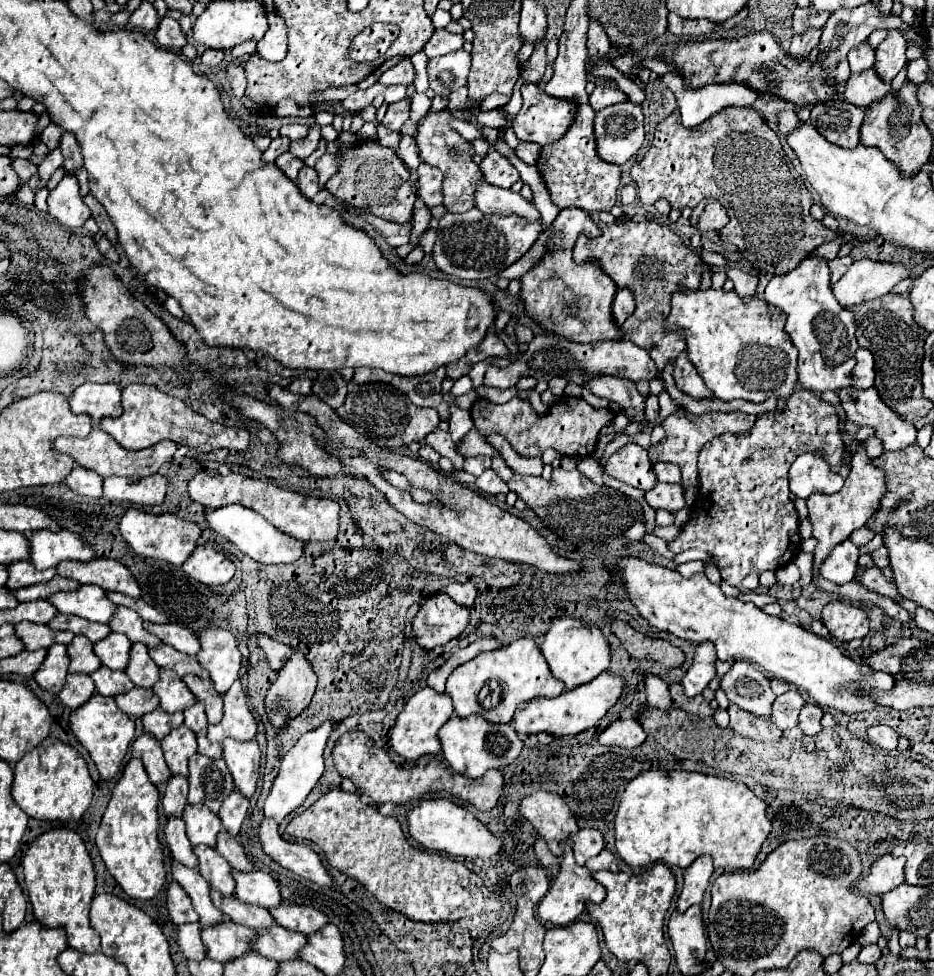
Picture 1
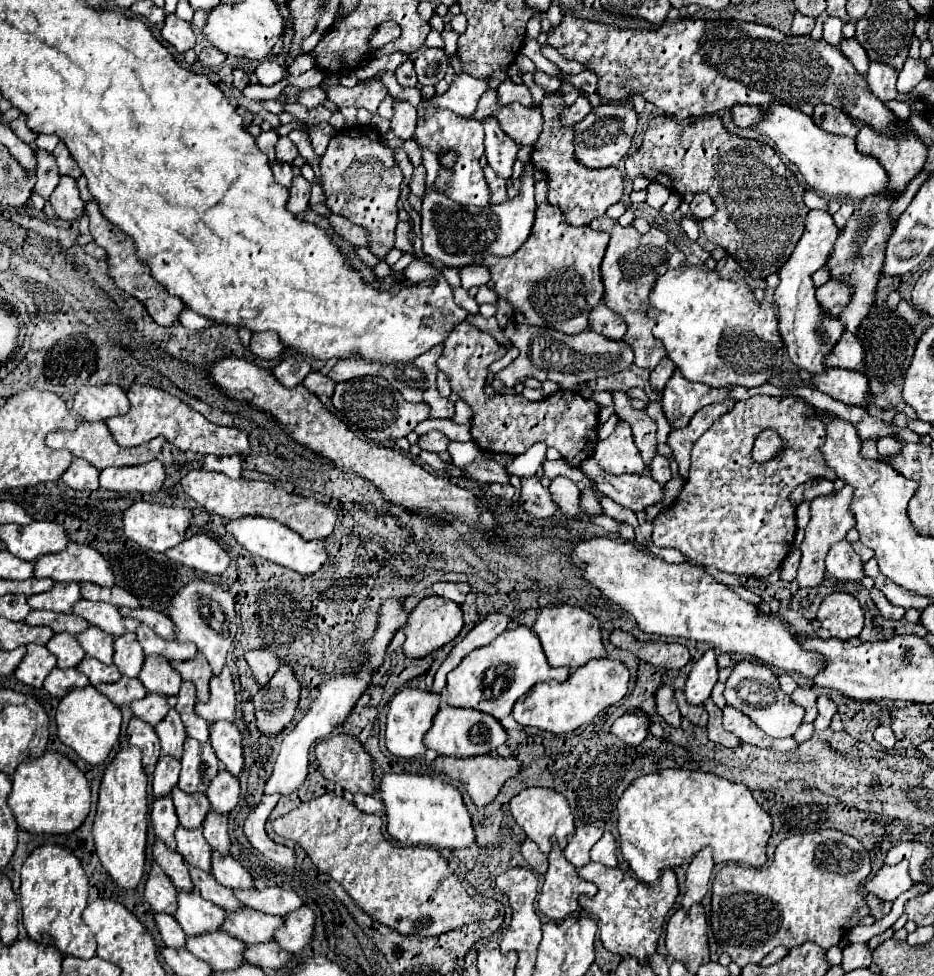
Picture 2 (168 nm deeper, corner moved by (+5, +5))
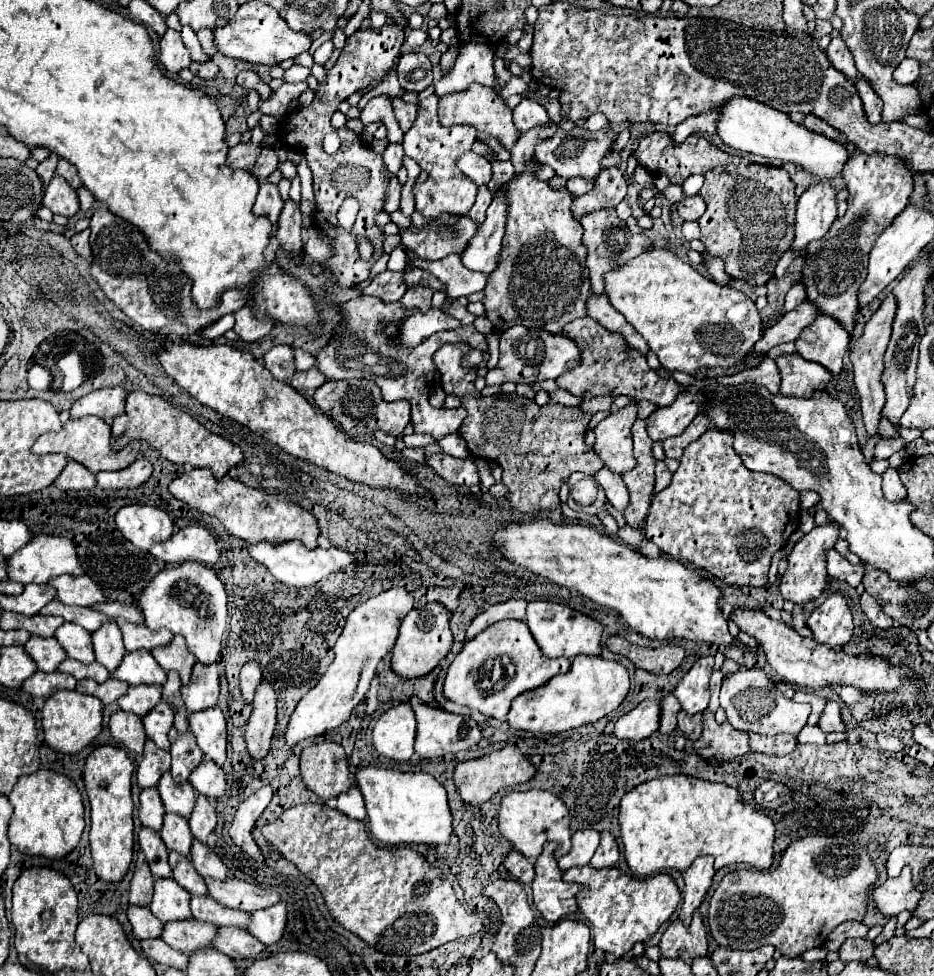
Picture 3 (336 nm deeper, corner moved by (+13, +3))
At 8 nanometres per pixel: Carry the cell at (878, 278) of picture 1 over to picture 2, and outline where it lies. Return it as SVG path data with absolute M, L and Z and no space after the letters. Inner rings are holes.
M830 278L826 284L822 284L816 290L816 298L820 302L820 306L828 312L828 314L840 314L846 304L852 298L852 288L848 286L848 282L838 280L838 278Z

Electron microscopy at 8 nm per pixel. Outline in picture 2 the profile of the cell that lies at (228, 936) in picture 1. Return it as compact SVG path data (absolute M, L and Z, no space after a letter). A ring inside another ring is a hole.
M180 892L174 918L188 936L202 936L218 932L222 928L226 910L200 898L198 892Z

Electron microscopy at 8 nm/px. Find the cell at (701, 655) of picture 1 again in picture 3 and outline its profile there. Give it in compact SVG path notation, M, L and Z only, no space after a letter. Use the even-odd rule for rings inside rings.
M704 656L700 658L688 674L678 682L674 696L680 700L682 710L690 716L704 712L710 702L710 690L708 690L708 680L712 674L714 666L714 656Z

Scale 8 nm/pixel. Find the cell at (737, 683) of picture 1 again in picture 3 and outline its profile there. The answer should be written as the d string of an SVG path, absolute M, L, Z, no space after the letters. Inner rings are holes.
M740 668L736 674L724 676L720 690L720 706L726 710L728 722L736 730L758 732L766 736L774 736L780 732L798 736L798 732L806 726L806 720L810 716L810 704L798 704L794 700L784 698L776 682L772 682L764 670L748 670L748 668Z

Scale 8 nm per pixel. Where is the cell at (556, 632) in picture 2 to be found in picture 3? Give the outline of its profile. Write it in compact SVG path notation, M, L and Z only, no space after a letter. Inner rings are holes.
M536 600L536 602L528 602L526 624L528 624L534 640L538 642L538 646L546 658L566 656L568 660L572 660L574 656L580 656L580 654L600 656L600 650L602 650L600 638L602 638L604 626L598 620L594 620L582 612L576 612L576 610L562 606L562 604Z

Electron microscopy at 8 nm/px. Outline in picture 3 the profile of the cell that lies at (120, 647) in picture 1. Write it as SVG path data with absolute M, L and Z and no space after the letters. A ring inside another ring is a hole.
M64 622L54 638L58 640L58 644L66 650L66 654L82 664L90 664L94 662L94 648L92 648L92 638L90 632L84 630L82 626L76 626L72 622Z

